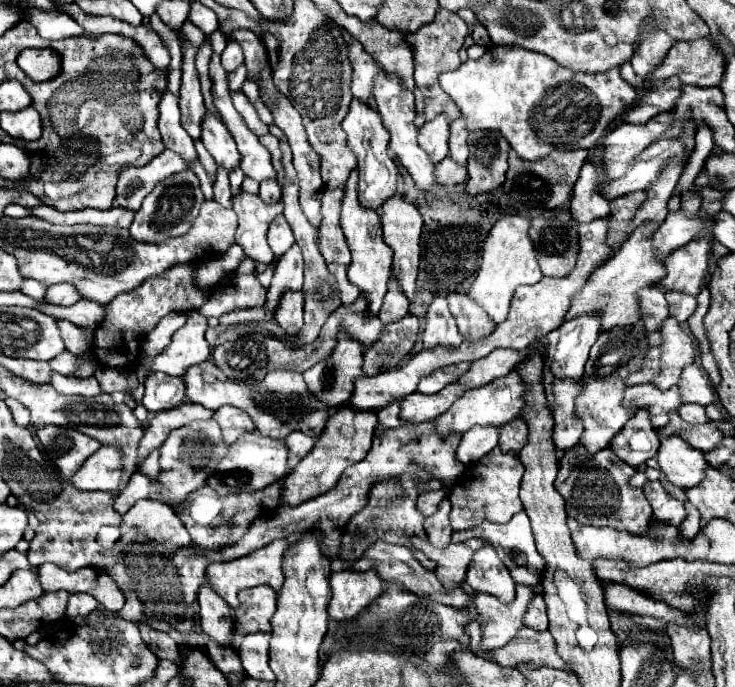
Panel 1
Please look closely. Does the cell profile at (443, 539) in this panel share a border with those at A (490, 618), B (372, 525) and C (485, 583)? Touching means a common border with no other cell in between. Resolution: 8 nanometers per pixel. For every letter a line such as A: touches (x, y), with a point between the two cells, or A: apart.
A: apart
B: touches (424, 529)
C: apart

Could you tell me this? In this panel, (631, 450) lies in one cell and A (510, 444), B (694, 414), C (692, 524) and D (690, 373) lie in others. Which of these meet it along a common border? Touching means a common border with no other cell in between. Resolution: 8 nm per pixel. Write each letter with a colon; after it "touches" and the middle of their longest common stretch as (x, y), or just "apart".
A: apart
B: apart
C: apart
D: apart

